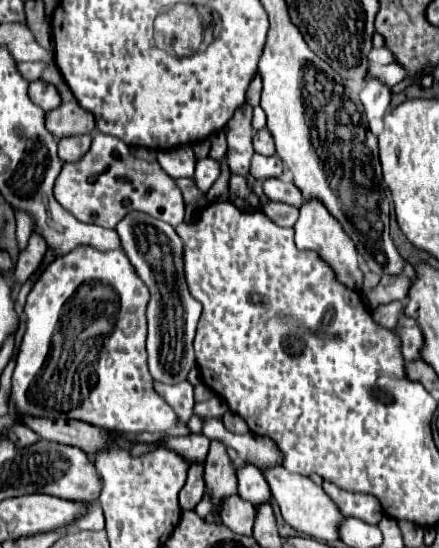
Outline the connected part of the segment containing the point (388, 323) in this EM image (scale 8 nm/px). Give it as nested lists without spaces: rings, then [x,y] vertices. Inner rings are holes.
[[[389,303],[389,305],[385,305],[385,307],[377,307],[375,311],[373,311],[373,319],[375,319],[375,323],[377,325],[381,325],[381,327],[385,327],[385,329],[389,329],[389,331],[393,331],[395,329],[395,325],[397,325],[397,315],[401,313],[401,303]]]

